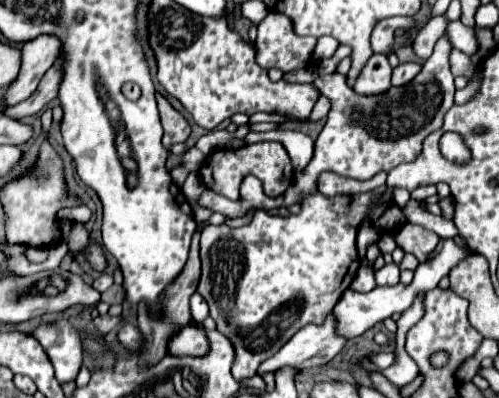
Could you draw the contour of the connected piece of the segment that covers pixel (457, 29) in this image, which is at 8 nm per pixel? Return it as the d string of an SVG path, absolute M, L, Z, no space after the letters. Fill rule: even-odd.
M449 20L449 22L447 22L447 34L449 34L451 44L453 44L455 48L463 50L465 54L471 56L471 54L477 52L477 50L475 50L477 42L475 42L473 30L471 30L469 26L465 26L465 24L457 22L457 20Z

